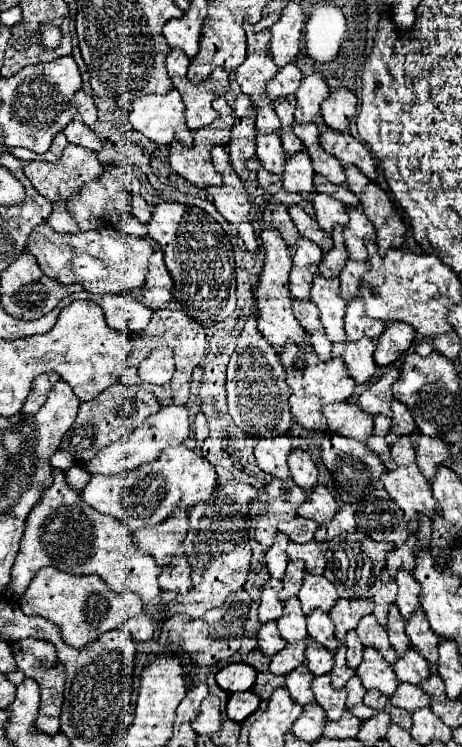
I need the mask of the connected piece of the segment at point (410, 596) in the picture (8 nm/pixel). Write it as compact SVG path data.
M399 571L395 581L399 585L399 593L397 593L395 605L399 607L401 617L407 621L413 615L413 609L421 607L421 587L413 579L413 575L407 573L407 571Z

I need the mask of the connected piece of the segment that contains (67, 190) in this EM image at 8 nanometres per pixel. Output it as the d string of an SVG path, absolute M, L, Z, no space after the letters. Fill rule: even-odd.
M67 145L63 155L53 163L43 163L43 161L25 163L27 179L33 183L37 193L41 193L45 199L69 199L79 193L83 183L97 179L101 175L101 171L103 171L103 165L97 161L95 151L77 147L77 145Z

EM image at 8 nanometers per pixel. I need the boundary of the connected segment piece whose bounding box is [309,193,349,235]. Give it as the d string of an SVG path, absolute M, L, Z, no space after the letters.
M313 193L309 199L311 199L313 207L315 207L319 227L325 233L331 235L333 229L335 229L335 225L345 227L349 223L349 215L345 213L345 207L337 199L333 199L329 195L321 195L321 193Z

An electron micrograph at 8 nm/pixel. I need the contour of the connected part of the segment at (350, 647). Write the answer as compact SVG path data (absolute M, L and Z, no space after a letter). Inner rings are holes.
M355 631L347 633L345 647L347 647L347 665L357 669L357 665L363 661L363 645L361 645L361 641L359 641Z

